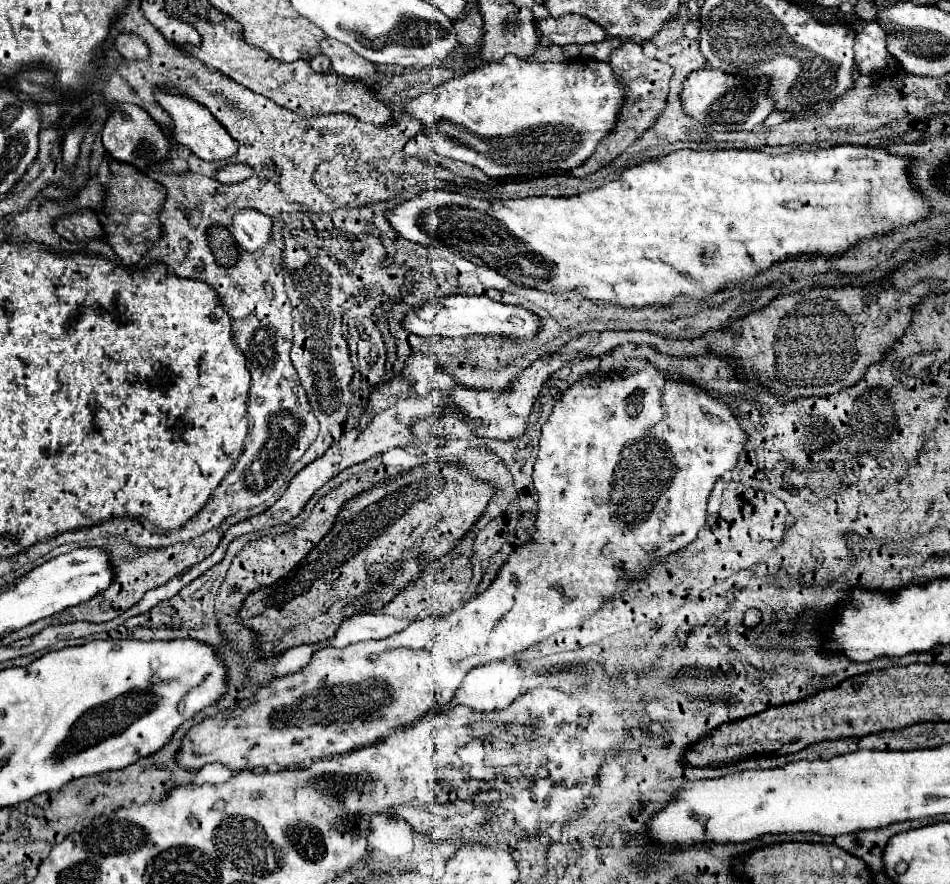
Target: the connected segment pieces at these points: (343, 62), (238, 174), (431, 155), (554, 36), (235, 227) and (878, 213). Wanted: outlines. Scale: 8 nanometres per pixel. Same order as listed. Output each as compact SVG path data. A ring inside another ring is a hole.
M322 38L320 54L324 54L330 60L330 64L332 64L330 68L340 76L354 78L354 80L366 80L366 78L374 78L378 74L374 64L368 64L368 60L360 60L360 56L356 56L356 52L340 46L336 40Z
M224 164L216 172L216 180L222 182L222 184L234 184L234 182L248 178L250 174L252 174L252 170L246 164Z
M420 132L414 138L410 138L406 142L406 146L404 146L404 152L408 156L420 158L424 162L432 162L432 164L440 162L440 156L438 156L438 152L436 152L436 148L434 148L434 144L432 144L432 140L430 140L430 136L426 132Z
M567 14L559 18L548 16L536 20L536 28L542 36L547 36L554 45L590 44L606 40L606 30L586 16Z
M246 208L232 216L230 232L240 248L252 252L256 248L262 248L270 240L272 220L258 210Z
M836 146L828 150L794 150L788 154L772 156L760 150L676 150L666 156L658 158L646 158L630 168L626 168L614 182L604 184L602 188L580 192L574 196L528 196L528 198L510 198L510 200L478 200L472 196L464 196L460 192L452 190L424 190L422 194L394 206L386 212L388 222L396 232L412 242L418 242L422 246L444 246L454 256L466 258L478 266L488 266L496 270L498 274L506 276L518 286L546 290L546 292L566 292L566 290L578 290L584 298L590 300L604 300L614 302L620 306L654 306L654 304L670 304L676 296L694 296L694 298L706 298L714 292L742 284L748 278L754 278L758 272L770 268L772 264L786 260L796 254L840 254L848 250L850 246L858 244L860 240L872 238L876 234L888 234L890 228L900 224L912 224L916 220L924 220L926 214L930 214L928 204L922 200L922 196L916 192L916 188L910 184L906 166L912 162L908 156L892 156L890 152L882 148L868 148L868 146Z

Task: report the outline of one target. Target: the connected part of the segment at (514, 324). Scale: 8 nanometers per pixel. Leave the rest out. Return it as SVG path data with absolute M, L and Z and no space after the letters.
M450 294L428 302L422 312L410 310L402 320L402 328L416 336L468 336L468 334L502 334L516 338L534 338L538 332L538 316L526 308L506 306L488 296Z

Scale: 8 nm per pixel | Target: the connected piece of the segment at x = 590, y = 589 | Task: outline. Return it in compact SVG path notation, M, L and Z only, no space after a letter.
M634 360L632 366L618 370L618 372L594 372L594 374L584 374L578 382L574 382L570 388L566 388L560 396L560 400L554 404L552 414L548 416L546 424L542 426L542 436L540 436L540 450L536 456L536 464L534 464L534 488L538 492L538 518L536 518L536 536L530 544L524 544L520 548L514 550L514 554L510 554L510 558L504 562L504 566L500 568L496 580L490 584L490 588L486 592L482 592L480 596L476 596L474 600L470 600L468 604L464 604L462 608L448 612L440 618L424 618L424 620L414 620L410 622L410 626L402 632L398 632L396 636L384 638L384 640L368 640L368 642L356 642L350 644L346 648L332 648L326 646L318 652L314 652L312 660L294 674L286 674L280 678L274 678L272 682L264 684L258 688L256 694L252 694L250 698L240 700L234 708L228 710L220 710L214 718L206 718L204 722L192 726L186 732L186 740L192 744L192 750L180 750L176 752L176 764L184 770L202 770L206 764L214 764L220 762L226 768L230 768L232 772L242 772L242 770L256 770L256 768L276 768L276 770L290 770L290 768L298 768L304 766L304 762L314 762L320 758L332 758L336 754L348 754L352 750L364 748L368 744L374 744L376 738L382 738L390 732L394 732L396 728L402 726L410 726L416 720L420 720L430 708L442 708L446 706L456 688L460 686L460 680L474 668L480 664L488 664L494 660L504 660L520 650L526 650L534 644L538 644L540 640L548 638L550 634L558 632L558 630L566 630L566 628L574 628L580 626L592 612L596 612L598 608L602 608L604 602L608 602L614 594L620 594L628 588L628 582L634 576L642 576L646 572L646 568L656 562L656 558L666 556L670 552L676 552L684 546L688 546L698 530L706 524L706 502L708 496L714 488L714 482L726 472L732 470L738 462L740 452L744 450L744 444L748 442L748 434L740 428L738 418L734 416L734 412L728 408L728 404L710 394L706 388L688 384L688 382L680 382L678 376L668 376L664 372L660 372L658 368L654 368L650 362L642 362L642 360Z

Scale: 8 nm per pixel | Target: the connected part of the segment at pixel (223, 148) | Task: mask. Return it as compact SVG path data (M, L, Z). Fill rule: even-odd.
M158 90L154 94L154 98L164 108L164 112L168 112L168 116L170 116L170 120L174 124L174 132L172 132L174 140L178 144L190 148L192 154L196 154L202 160L226 160L226 158L236 154L236 142L226 132L226 128L208 112L206 106L202 106L200 102L196 102L192 98L162 92L162 90Z

